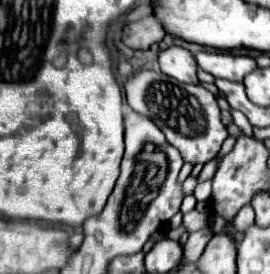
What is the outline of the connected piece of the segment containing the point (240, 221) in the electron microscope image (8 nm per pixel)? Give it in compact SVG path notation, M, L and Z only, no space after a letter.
M245 205L240 209L240 212L234 216L233 226L240 232L246 226L250 226L250 222L254 222L254 210L250 205Z

